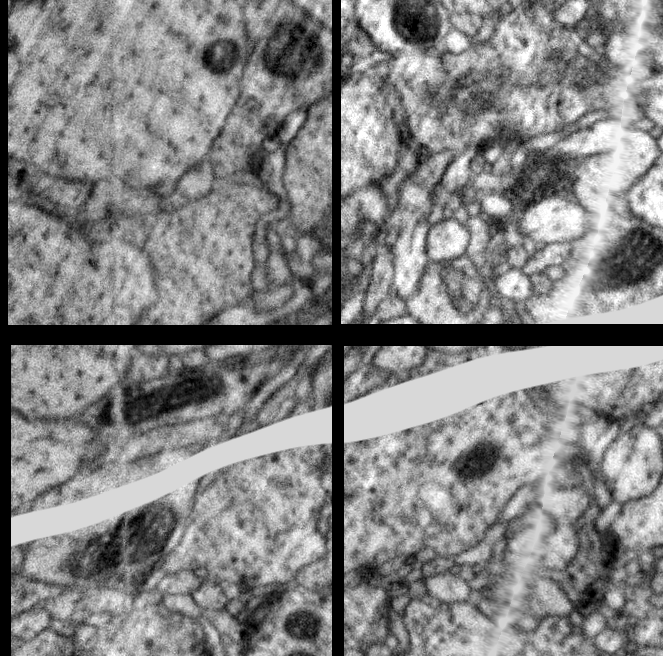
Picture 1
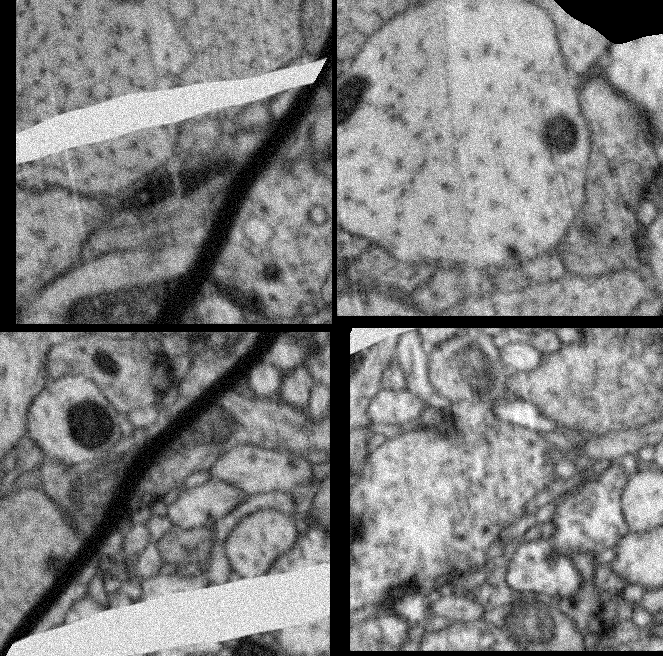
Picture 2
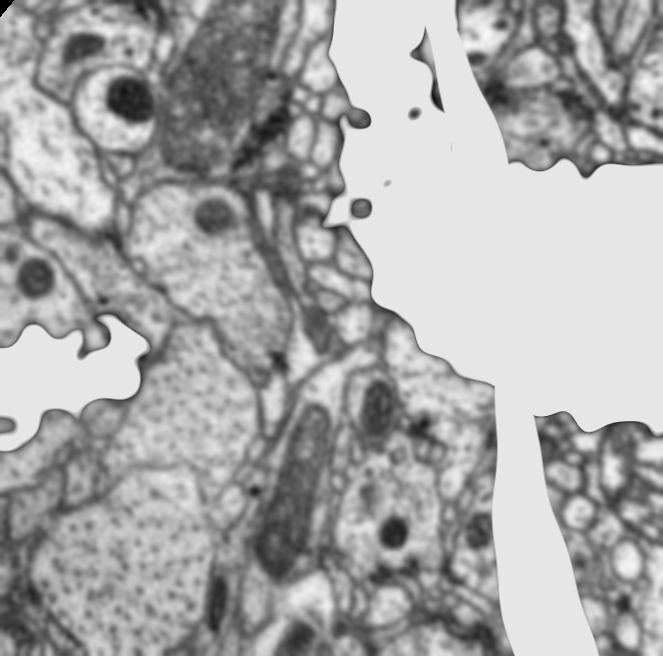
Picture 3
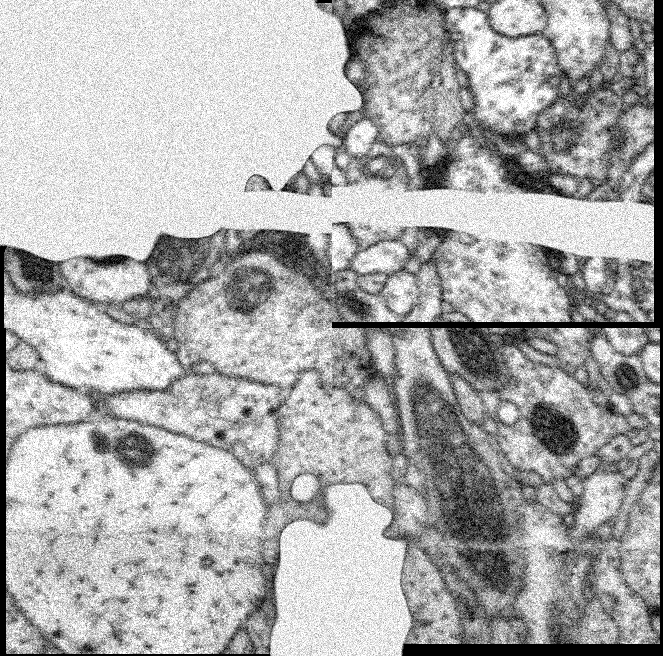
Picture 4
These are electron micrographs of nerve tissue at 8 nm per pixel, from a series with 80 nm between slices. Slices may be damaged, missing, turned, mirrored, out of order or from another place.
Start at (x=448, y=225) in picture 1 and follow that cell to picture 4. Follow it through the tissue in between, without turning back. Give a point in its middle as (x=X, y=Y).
(x=334, y=244)

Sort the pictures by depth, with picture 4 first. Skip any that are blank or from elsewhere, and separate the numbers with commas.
4, 3, 2, 1

